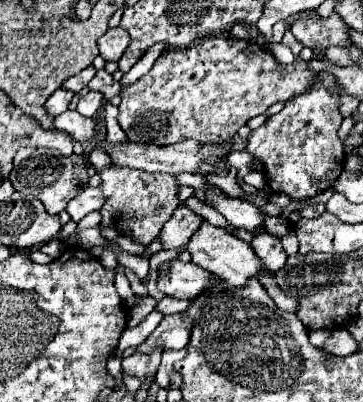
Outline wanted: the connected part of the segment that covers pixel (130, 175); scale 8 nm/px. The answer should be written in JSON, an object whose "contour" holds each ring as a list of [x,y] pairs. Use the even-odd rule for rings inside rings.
{"contour":[[[106,166],[100,172],[100,190],[106,198],[100,214],[102,222],[100,226],[106,228],[116,228],[120,232],[130,230],[130,238],[136,244],[148,246],[162,230],[162,224],[170,220],[174,208],[178,208],[180,200],[176,196],[178,184],[174,182],[172,174],[150,174],[150,172],[140,172],[136,168],[120,168],[120,166]],[[176,198],[176,206],[174,206]]]}

